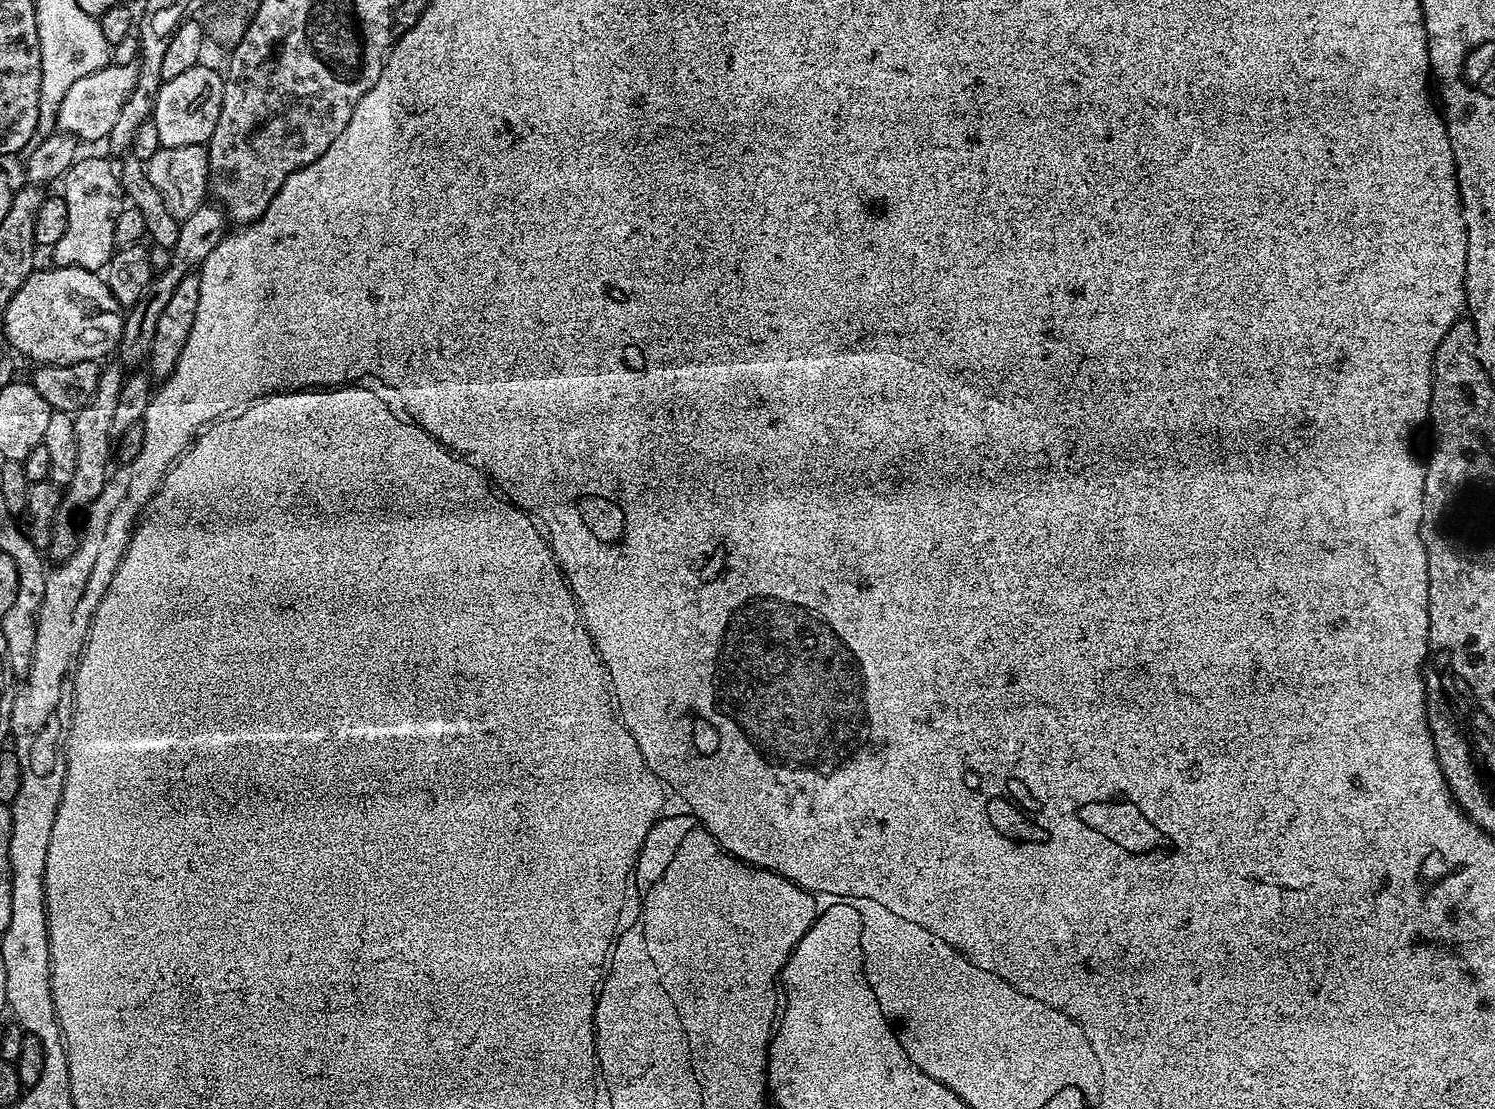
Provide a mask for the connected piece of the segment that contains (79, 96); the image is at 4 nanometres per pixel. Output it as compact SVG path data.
M109 63L103 72L86 74L86 78L78 78L70 90L66 90L66 98L56 111L56 127L59 131L67 132L69 136L75 136L77 141L101 140L107 141L110 130L114 130L114 122L118 119L118 113L126 104L126 98L134 90L138 82L139 67L135 63L113 64Z

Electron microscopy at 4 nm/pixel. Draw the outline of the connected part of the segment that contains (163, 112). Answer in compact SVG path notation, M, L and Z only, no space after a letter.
M204 62L195 64L190 70L178 74L178 78L170 78L161 83L151 120L154 126L158 126L158 142L162 148L207 145L208 139L214 134L214 126L218 126L218 114L222 114L224 77L219 71L215 72L214 69L207 68L206 64Z

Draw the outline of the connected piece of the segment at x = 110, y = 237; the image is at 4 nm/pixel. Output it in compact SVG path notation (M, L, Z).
M81 155L75 164L62 178L62 195L66 202L66 210L70 213L66 221L66 230L62 238L53 244L50 249L52 255L51 263L62 268L91 268L93 270L104 270L108 267L108 261L112 253L116 251L114 242L114 222L118 222L118 214L126 206L124 187L120 185L119 175L114 171L114 164L103 160L100 156Z

